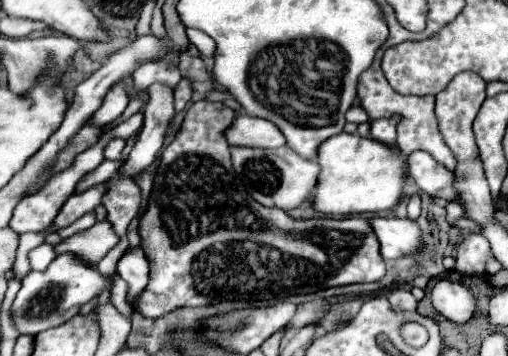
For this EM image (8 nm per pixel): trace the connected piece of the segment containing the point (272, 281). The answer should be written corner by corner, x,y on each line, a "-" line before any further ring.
195,102
189,106
175,140
163,150
155,188
139,224
141,250
151,264
151,280
133,308
145,318
159,318
181,306
209,306
213,302
229,300
271,300
383,278
385,262
379,254
379,242
369,220
295,220
279,208
261,206
245,192
239,184
239,176
233,172
229,144
225,140
225,130
231,126
233,118
235,112
223,102

